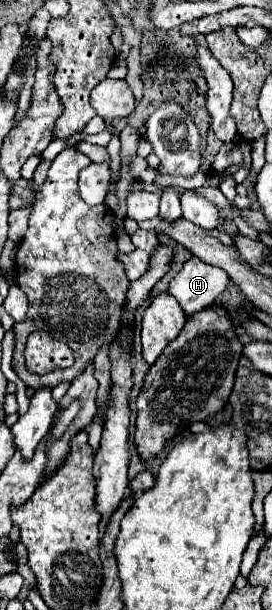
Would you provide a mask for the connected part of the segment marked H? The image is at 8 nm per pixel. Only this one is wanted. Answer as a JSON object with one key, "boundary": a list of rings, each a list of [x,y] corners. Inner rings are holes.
{"boundary":[[[190,258],[172,278],[168,294],[180,302],[186,316],[192,316],[208,308],[226,290],[228,282],[230,278],[222,268]]]}

